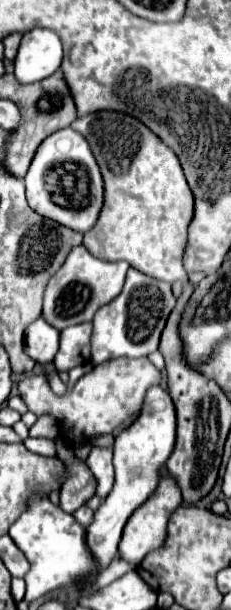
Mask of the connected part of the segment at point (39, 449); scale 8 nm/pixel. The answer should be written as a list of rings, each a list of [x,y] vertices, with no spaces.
[[[27,437],[25,441],[25,447],[37,455],[45,455],[45,457],[57,457],[57,447],[55,447],[55,441],[53,439],[33,439],[33,437]]]

